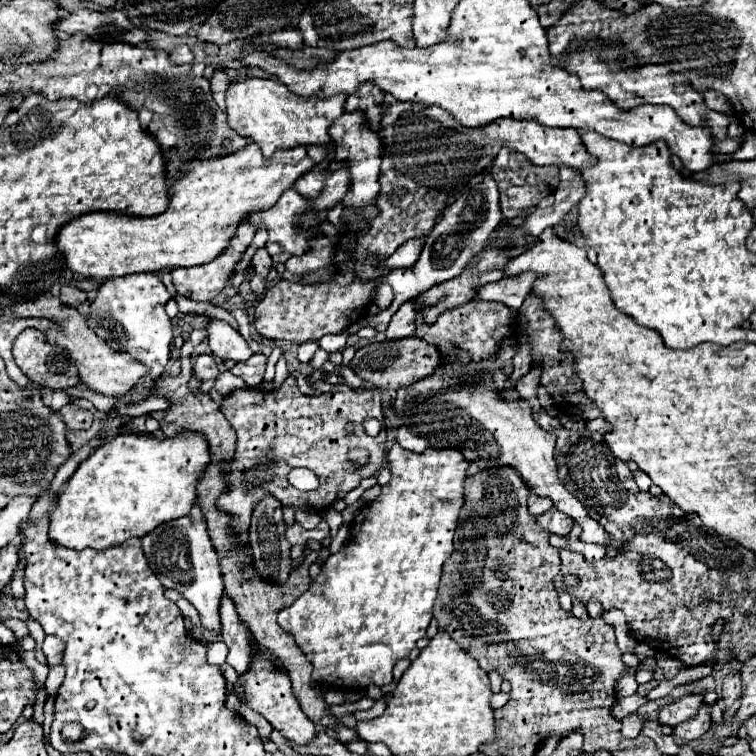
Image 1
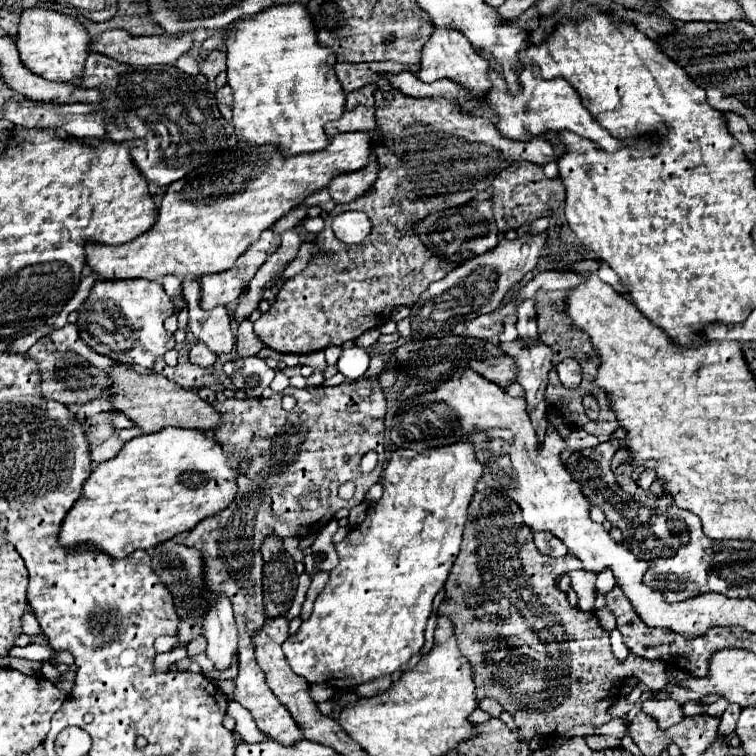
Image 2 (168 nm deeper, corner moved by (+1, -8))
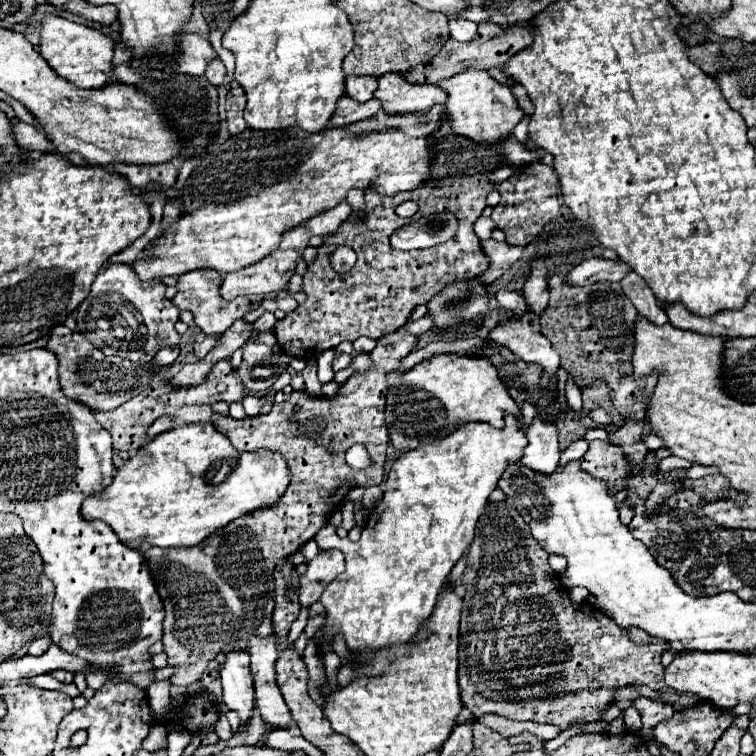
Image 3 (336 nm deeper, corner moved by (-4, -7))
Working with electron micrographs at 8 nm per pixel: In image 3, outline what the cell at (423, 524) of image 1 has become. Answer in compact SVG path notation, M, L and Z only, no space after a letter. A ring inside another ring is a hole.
M505 414L505 426L499 430L483 422L465 422L453 434L409 450L393 462L385 482L383 500L371 510L359 542L339 538L331 524L321 528L321 532L315 536L315 542L321 550L343 550L345 572L339 574L321 596L321 604L327 612L327 624L317 632L317 642L321 640L321 632L327 634L329 642L337 632L341 632L347 640L347 646L359 652L387 648L393 642L409 642L419 626L431 616L439 590L451 568L471 546L475 524L485 512L489 494L497 488L505 468L521 460L525 446L527 436L521 428L521 422L513 414Z

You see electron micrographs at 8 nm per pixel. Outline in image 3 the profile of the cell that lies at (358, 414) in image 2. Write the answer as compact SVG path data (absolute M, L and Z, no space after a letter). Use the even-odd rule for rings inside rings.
M407 328L377 340L371 352L371 368L353 374L347 384L339 388L335 398L315 398L293 392L291 400L273 404L269 414L245 420L233 420L231 416L215 412L211 422L219 432L225 432L235 448L269 448L279 452L289 464L291 486L277 506L237 518L193 548L141 548L167 612L163 620L163 646L169 656L169 666L179 668L201 662L201 656L209 656L209 648L249 652L255 702L261 718L269 726L285 728L293 724L275 678L279 652L277 636L271 626L275 606L273 570L327 524L333 506L341 504L351 488L379 486L383 482L383 462L389 444L383 416L387 394L385 378L393 370L401 370L401 360L413 352L417 340L419 338ZM297 402L301 402L301 410L295 414L297 420L291 422ZM353 444L363 444L375 464L367 470L347 466L345 452Z

